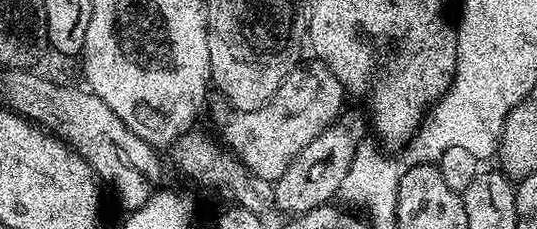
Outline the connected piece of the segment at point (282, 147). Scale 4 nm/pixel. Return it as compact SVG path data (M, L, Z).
M277 89L269 102L256 110L240 111L223 100L216 100L212 106L212 118L223 138L221 141L255 174L257 181L264 184L275 183L305 148L294 148L294 138L298 138L298 126L294 122L300 110L292 106L290 112L286 112L284 106L278 106L278 94Z

